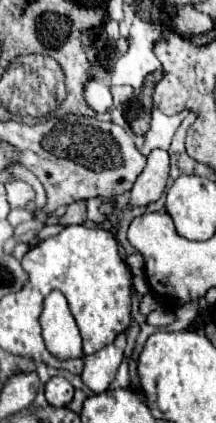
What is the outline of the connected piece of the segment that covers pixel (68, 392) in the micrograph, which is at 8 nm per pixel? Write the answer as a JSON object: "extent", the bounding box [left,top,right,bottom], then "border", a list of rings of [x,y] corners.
{"extent":[44,377,74,407],"border":[[[52,377],[44,385],[44,393],[46,393],[46,401],[50,405],[66,407],[72,401],[72,397],[74,397],[74,387],[64,377]]]}

